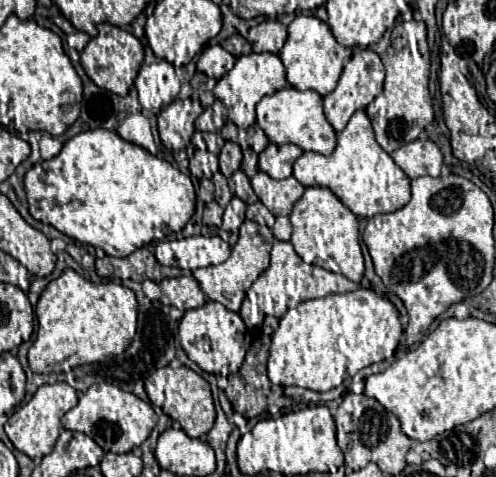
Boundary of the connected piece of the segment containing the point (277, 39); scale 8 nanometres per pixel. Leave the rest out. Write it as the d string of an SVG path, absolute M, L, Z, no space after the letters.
M265 19L260 22L258 26L250 28L248 32L248 42L252 44L252 50L254 52L272 52L272 54L278 54L286 42L286 26L280 24L276 19Z

